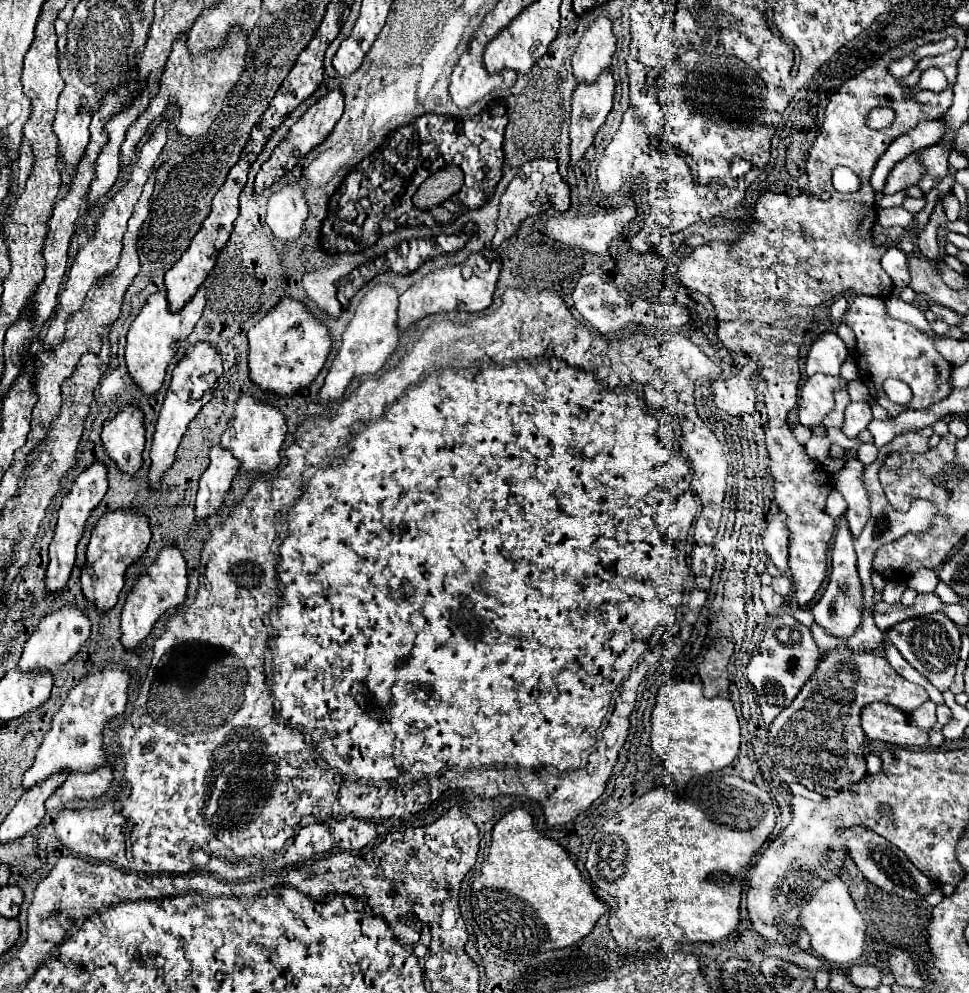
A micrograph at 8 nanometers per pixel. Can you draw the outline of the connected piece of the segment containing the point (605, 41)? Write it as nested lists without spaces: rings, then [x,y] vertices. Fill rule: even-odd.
[[[598,17],[584,33],[578,49],[572,55],[576,83],[596,83],[598,77],[610,69],[614,51],[616,37],[612,33],[612,23],[606,17]]]

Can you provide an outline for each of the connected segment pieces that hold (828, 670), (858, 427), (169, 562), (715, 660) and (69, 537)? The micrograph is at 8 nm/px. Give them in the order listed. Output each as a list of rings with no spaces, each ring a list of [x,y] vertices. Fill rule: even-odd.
[[[846,645],[838,647],[822,655],[802,691],[768,727],[772,739],[768,745],[768,755],[772,755],[770,765],[786,783],[802,783],[822,795],[836,795],[844,785],[856,783],[866,775],[866,737],[860,729],[860,709],[872,701],[890,701],[890,705],[910,715],[928,700],[926,689],[904,681],[884,655],[876,651],[858,653]],[[850,715],[854,717],[854,725],[848,725]]]
[[[850,403],[846,407],[846,417],[844,417],[844,425],[842,431],[848,439],[858,439],[858,435],[868,427],[868,423],[872,421],[872,409],[868,403]]]
[[[164,549],[160,551],[154,565],[146,569],[146,575],[142,575],[134,589],[126,597],[126,605],[122,609],[122,645],[126,651],[136,649],[146,637],[150,637],[156,621],[166,613],[178,609],[186,601],[186,561],[176,549]]]
[[[718,637],[710,645],[708,653],[704,655],[704,661],[698,665],[698,673],[702,677],[706,697],[718,697],[728,693],[730,679],[726,667],[732,651],[734,651],[734,643],[724,637]]]
[[[94,463],[90,465],[84,473],[78,475],[78,479],[74,481],[70,493],[64,497],[62,507],[58,511],[58,523],[56,523],[56,531],[54,531],[54,539],[50,543],[50,563],[46,569],[46,595],[58,595],[58,591],[62,591],[68,585],[70,573],[74,569],[74,561],[76,561],[76,545],[82,539],[84,533],[84,523],[88,519],[88,515],[92,513],[92,509],[102,501],[104,493],[108,489],[108,481],[106,481],[106,469],[102,463]]]

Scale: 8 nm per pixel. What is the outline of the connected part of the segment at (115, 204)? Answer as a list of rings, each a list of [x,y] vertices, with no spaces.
[[[160,123],[158,129],[154,131],[154,135],[150,137],[150,141],[144,143],[144,147],[140,149],[138,159],[136,159],[134,165],[132,165],[132,173],[130,173],[130,179],[126,181],[126,185],[106,203],[104,213],[102,213],[104,217],[98,219],[94,237],[78,251],[78,255],[76,255],[76,259],[74,259],[74,263],[72,263],[72,269],[70,269],[68,281],[66,281],[66,285],[64,285],[64,293],[58,297],[58,305],[60,305],[60,307],[58,307],[54,319],[50,321],[48,333],[46,333],[46,337],[44,337],[44,351],[52,351],[52,349],[56,349],[60,343],[64,343],[66,323],[68,323],[68,319],[72,317],[72,313],[76,313],[76,311],[82,307],[82,303],[84,303],[84,299],[86,299],[86,293],[88,293],[102,277],[106,277],[108,273],[112,273],[112,271],[116,269],[116,265],[118,265],[118,261],[120,261],[120,251],[122,251],[122,235],[126,233],[126,221],[130,219],[132,209],[134,209],[134,205],[136,205],[136,201],[138,201],[138,197],[140,197],[140,193],[142,193],[142,187],[144,187],[144,183],[148,181],[148,177],[150,177],[152,165],[154,165],[154,161],[158,159],[158,155],[160,155],[160,151],[162,151],[164,145],[166,145],[166,123]]]

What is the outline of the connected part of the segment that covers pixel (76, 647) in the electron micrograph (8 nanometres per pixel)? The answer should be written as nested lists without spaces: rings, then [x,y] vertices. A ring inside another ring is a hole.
[[[74,605],[60,607],[60,609],[52,611],[50,615],[42,617],[38,629],[32,633],[32,637],[24,645],[24,653],[22,653],[22,659],[18,661],[18,669],[24,673],[50,671],[52,675],[56,675],[56,671],[62,669],[82,649],[88,635],[90,635],[88,617],[82,615],[82,611]]]

